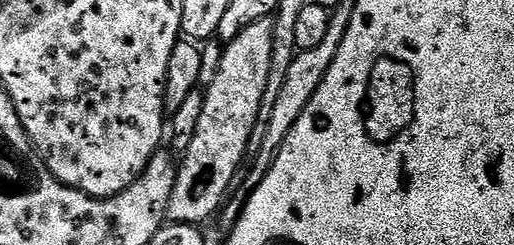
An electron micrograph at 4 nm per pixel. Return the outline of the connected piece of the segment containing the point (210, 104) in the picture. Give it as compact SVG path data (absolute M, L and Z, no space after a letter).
M270 16L256 20L222 48L219 70L204 90L203 110L195 135L184 149L178 166L175 190L168 205L172 222L203 225L224 206L245 153L250 150L250 137L271 69L275 25Z

